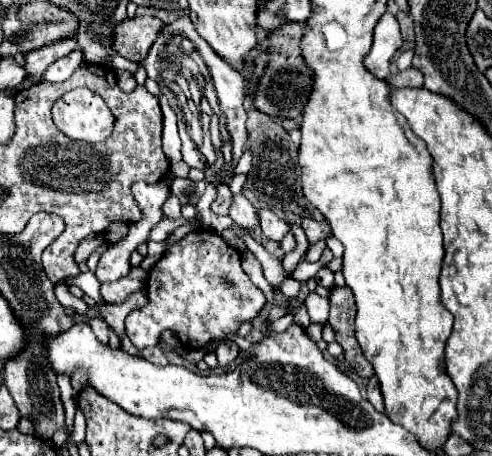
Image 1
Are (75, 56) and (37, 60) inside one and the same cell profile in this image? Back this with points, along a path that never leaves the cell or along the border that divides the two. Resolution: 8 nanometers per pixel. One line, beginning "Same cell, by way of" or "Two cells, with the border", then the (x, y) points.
Two cells, with the border (39, 80), (53, 62), (68, 56), (73, 50), (79, 48)

